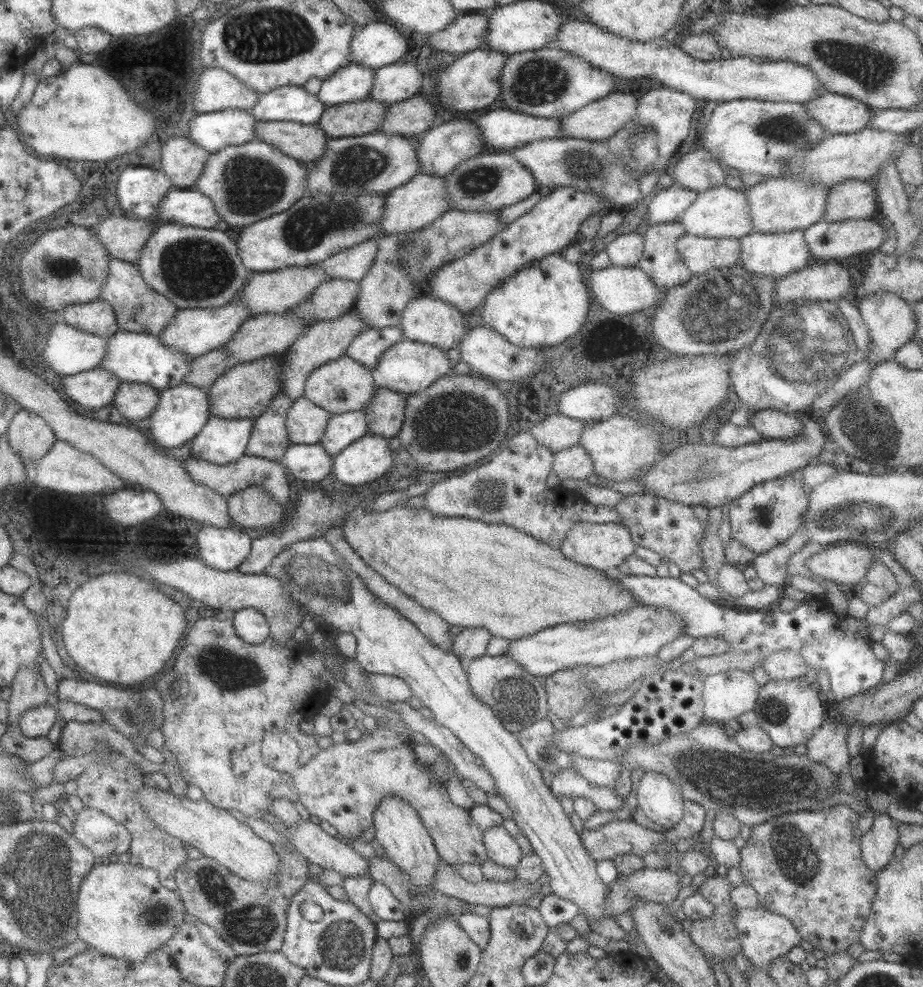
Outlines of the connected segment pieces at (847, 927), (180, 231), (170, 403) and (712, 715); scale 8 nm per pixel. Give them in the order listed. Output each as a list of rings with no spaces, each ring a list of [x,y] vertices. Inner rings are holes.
[[[836,804],[822,809],[784,812],[750,828],[746,843],[739,849],[738,869],[743,882],[757,895],[759,907],[791,921],[802,940],[823,950],[824,956],[839,954],[858,942],[876,893],[876,874],[862,859],[860,847],[864,836],[858,827],[858,815],[847,805]]]
[[[163,224],[146,240],[137,257],[137,270],[155,291],[166,296],[178,309],[220,307],[233,300],[252,273],[237,256],[233,232]]]
[[[181,383],[160,391],[160,397],[151,416],[143,426],[145,434],[162,449],[179,448],[189,444],[201,427],[209,420],[210,409],[207,404],[208,392],[206,389]],[[147,428],[147,430],[145,430]]]
[[[738,669],[705,676],[702,688],[704,719],[725,725],[740,714],[753,711],[759,689],[749,673]]]

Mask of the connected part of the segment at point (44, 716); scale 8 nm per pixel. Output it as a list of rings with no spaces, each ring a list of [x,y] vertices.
[[[46,703],[24,710],[19,714],[16,724],[27,738],[46,737],[53,723],[57,720],[55,708]]]

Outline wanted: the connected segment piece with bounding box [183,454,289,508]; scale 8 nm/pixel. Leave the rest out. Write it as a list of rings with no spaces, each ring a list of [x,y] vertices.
[[[244,454],[235,462],[218,465],[198,459],[195,455],[189,455],[183,461],[183,467],[193,482],[206,486],[224,497],[255,485],[263,487],[266,490],[266,494],[271,495],[272,499],[275,499],[275,502],[278,502],[283,508],[289,500],[287,472],[283,468],[282,461],[267,460],[258,456],[247,456]]]

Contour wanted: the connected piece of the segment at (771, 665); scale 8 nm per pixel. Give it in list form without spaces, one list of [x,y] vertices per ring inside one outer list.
[[[793,651],[773,652],[762,660],[760,666],[769,681],[804,677],[808,671],[805,660],[802,660],[801,656]]]

